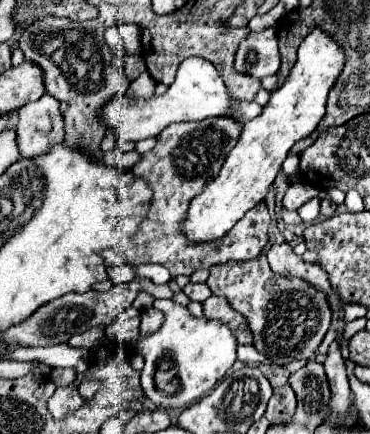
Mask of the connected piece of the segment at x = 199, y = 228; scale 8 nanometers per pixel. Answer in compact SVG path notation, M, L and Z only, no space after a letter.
M316 27L310 35L306 35L302 45L298 47L298 61L294 63L286 81L276 91L270 93L270 101L262 107L262 113L242 125L242 135L238 139L238 145L228 153L218 177L210 185L206 185L206 189L198 197L192 199L186 223L182 227L186 237L190 235L192 241L218 239L224 233L228 233L232 229L232 225L246 215L246 211L250 211L256 203L264 201L264 197L268 195L268 189L274 183L278 171L282 169L282 163L284 163L288 151L292 149L292 145L298 143L300 139L308 137L318 127L318 123L324 115L326 97L328 97L330 89L336 85L338 73L342 73L344 63L346 63L346 53L344 53L342 45L338 45L338 41L334 37L330 37L330 33Z

